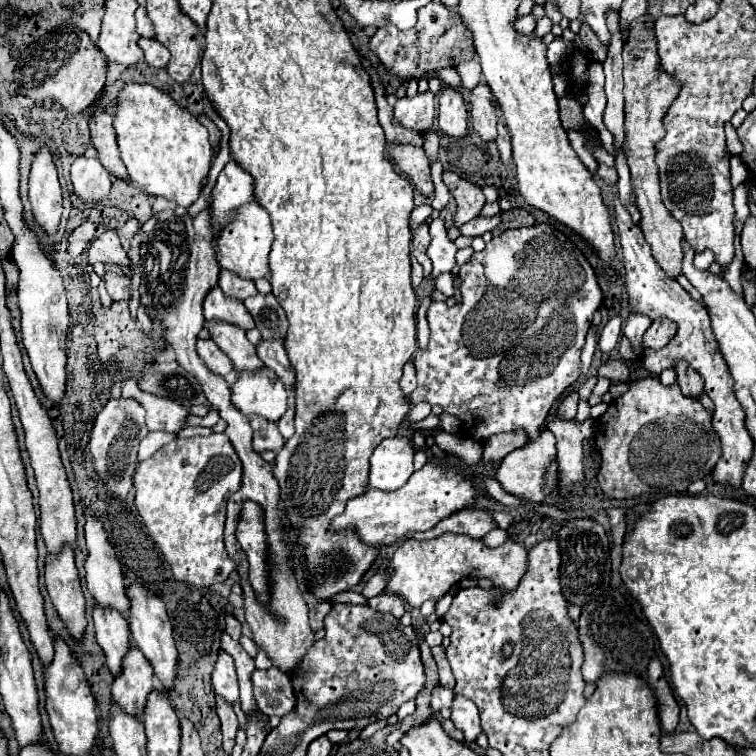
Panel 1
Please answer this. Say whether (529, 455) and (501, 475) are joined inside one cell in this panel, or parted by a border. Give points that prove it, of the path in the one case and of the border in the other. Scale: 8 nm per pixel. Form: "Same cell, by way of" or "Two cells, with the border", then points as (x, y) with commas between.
Same cell, by way of (518, 468)

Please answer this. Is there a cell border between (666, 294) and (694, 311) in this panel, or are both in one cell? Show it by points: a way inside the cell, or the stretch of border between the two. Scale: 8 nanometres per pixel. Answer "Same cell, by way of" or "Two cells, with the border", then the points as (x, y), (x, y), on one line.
Same cell, by way of (678, 305)

